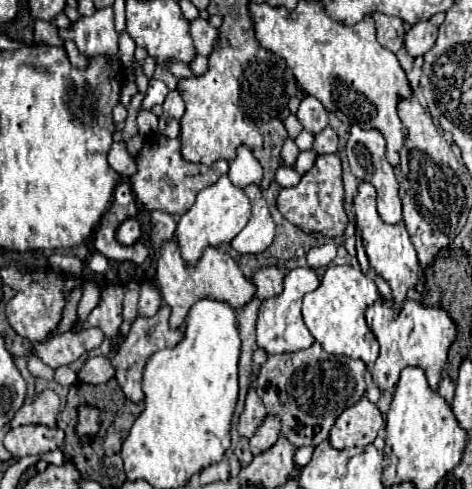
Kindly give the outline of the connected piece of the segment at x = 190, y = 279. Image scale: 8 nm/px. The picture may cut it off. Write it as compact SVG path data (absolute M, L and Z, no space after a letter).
M165 240L161 242L161 250L157 254L157 274L155 274L155 282L161 288L163 294L163 302L171 308L171 326L179 328L191 308L193 302L197 302L203 296L215 298L215 300L223 300L227 304L231 304L233 308L241 308L245 306L253 294L255 294L255 286L253 282L249 282L241 268L237 266L237 262L223 250L215 248L215 246L207 246L203 256L197 260L197 264L187 266L185 260L181 258L177 240Z

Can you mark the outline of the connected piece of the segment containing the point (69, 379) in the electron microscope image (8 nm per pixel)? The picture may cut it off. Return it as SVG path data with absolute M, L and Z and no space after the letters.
M62 366L55 370L54 379L63 386L70 386L77 381L77 373L69 366Z

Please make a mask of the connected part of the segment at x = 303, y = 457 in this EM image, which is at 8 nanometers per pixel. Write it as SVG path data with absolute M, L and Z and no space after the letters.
M306 446L298 449L294 454L295 464L301 467L306 466L312 458L313 451L314 451L313 446Z

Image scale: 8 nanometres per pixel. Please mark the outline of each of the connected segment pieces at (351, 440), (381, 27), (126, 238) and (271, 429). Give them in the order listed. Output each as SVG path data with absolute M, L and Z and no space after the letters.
M361 398L355 406L347 408L331 428L329 442L333 448L353 448L367 446L375 440L377 432L383 428L383 414L369 400Z
M379 12L373 14L373 20L377 26L377 40L391 52L397 52L403 46L403 38L405 38L403 20Z
M135 218L125 220L117 229L117 241L125 246L131 246L141 238L141 230L139 230L139 222Z
M267 416L263 420L263 424L259 426L259 430L255 432L255 436L251 438L251 452L253 452L253 456L269 450L269 446L273 446L273 442L277 442L279 430L281 430L279 418Z

